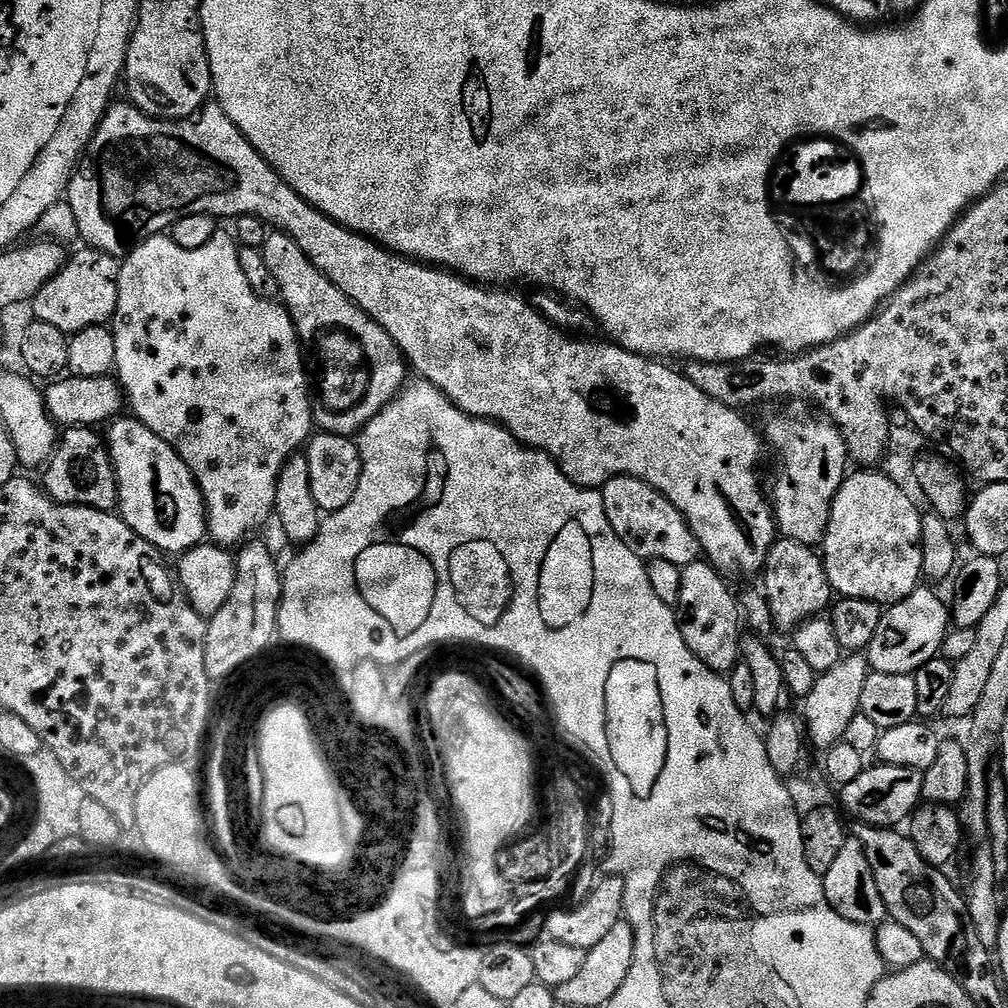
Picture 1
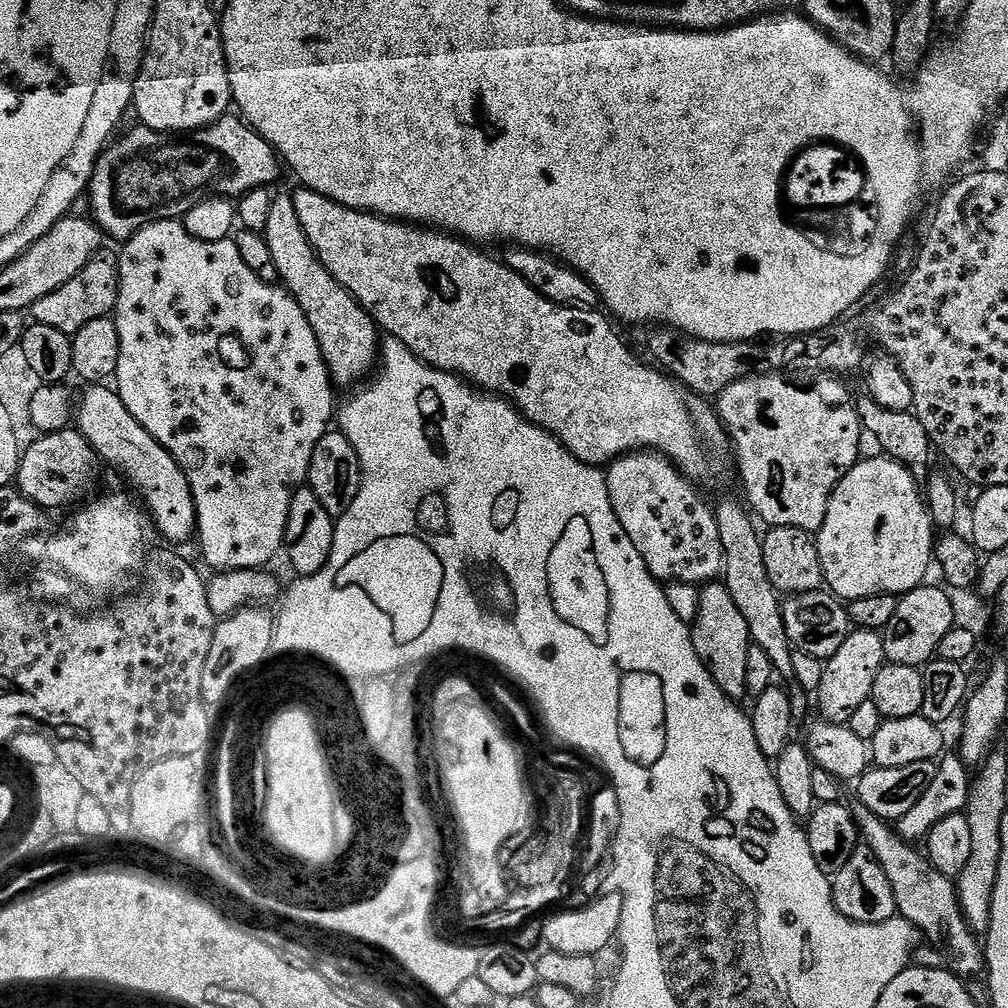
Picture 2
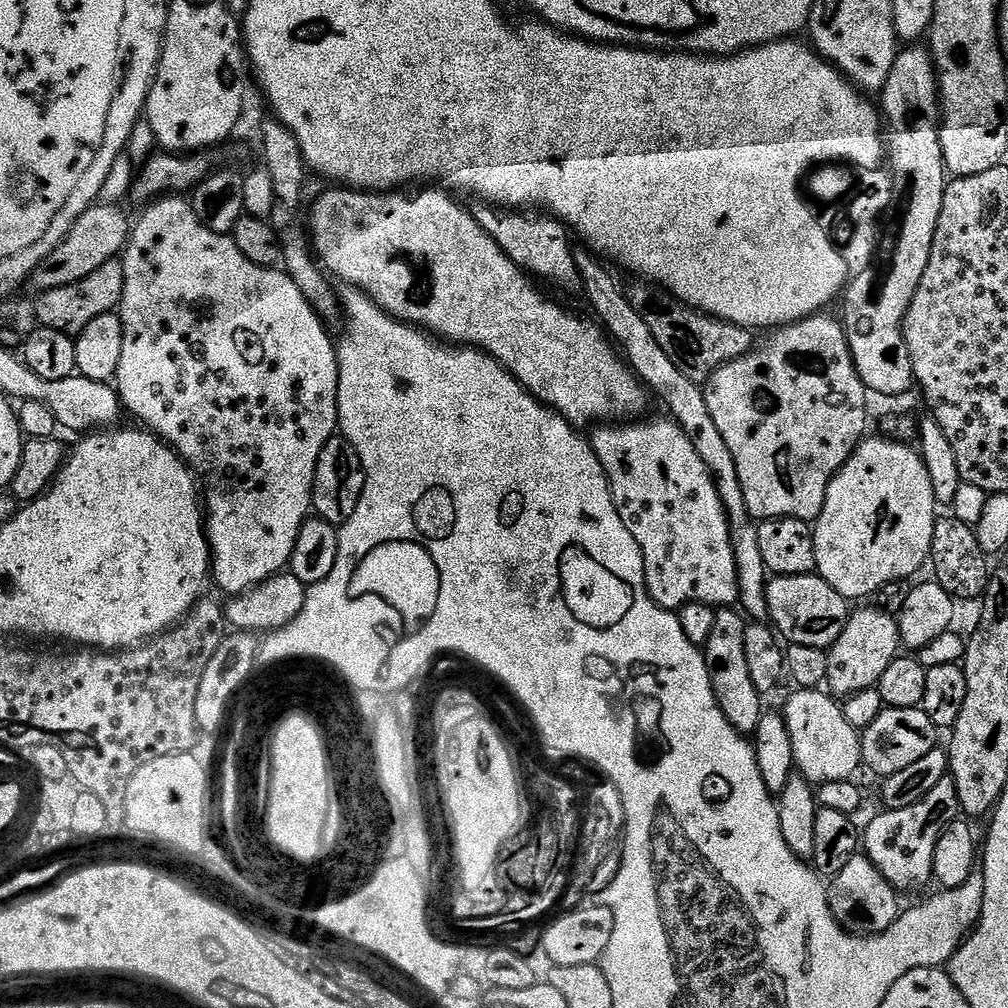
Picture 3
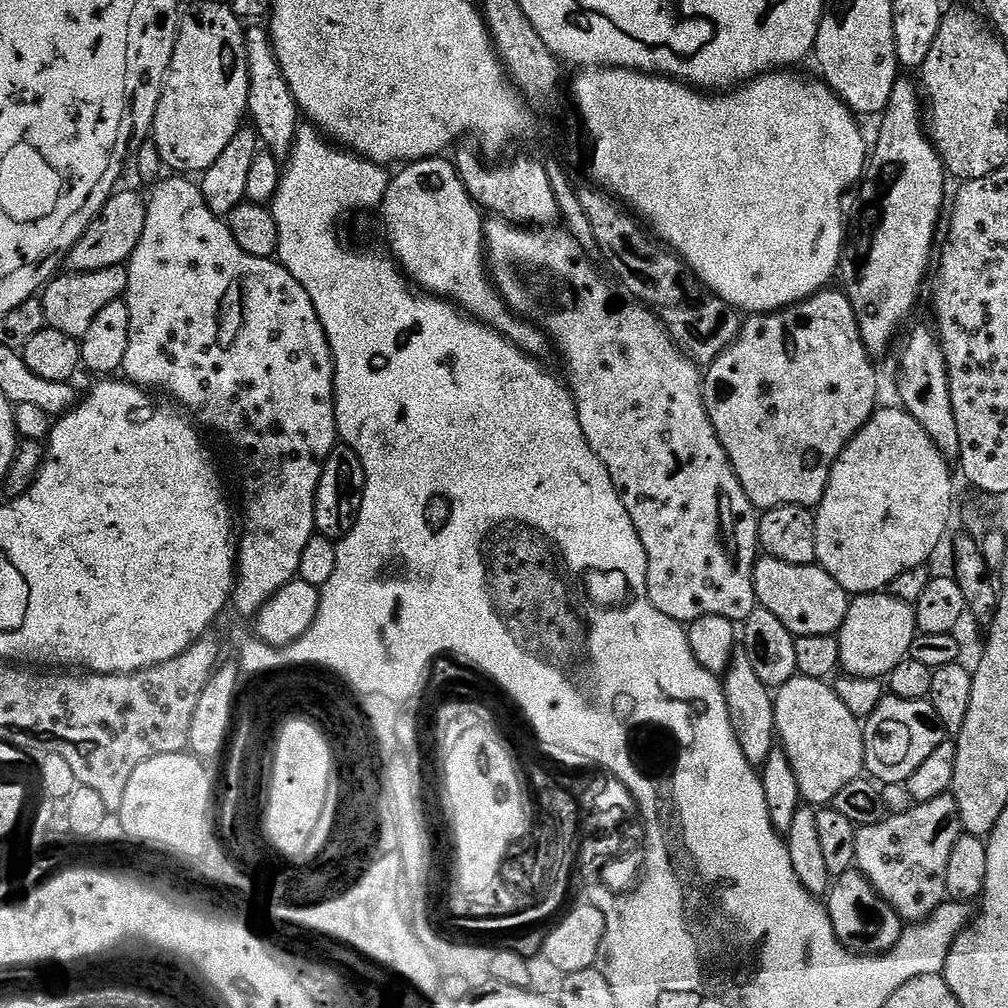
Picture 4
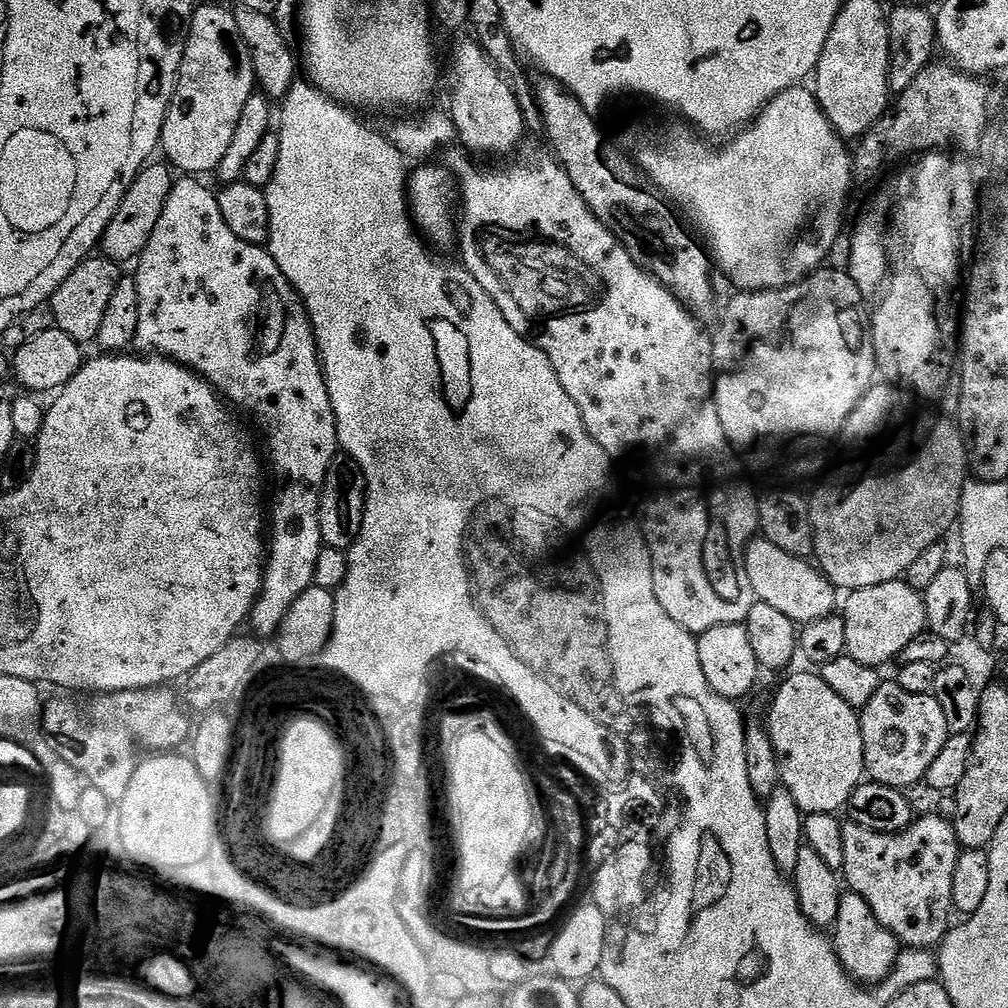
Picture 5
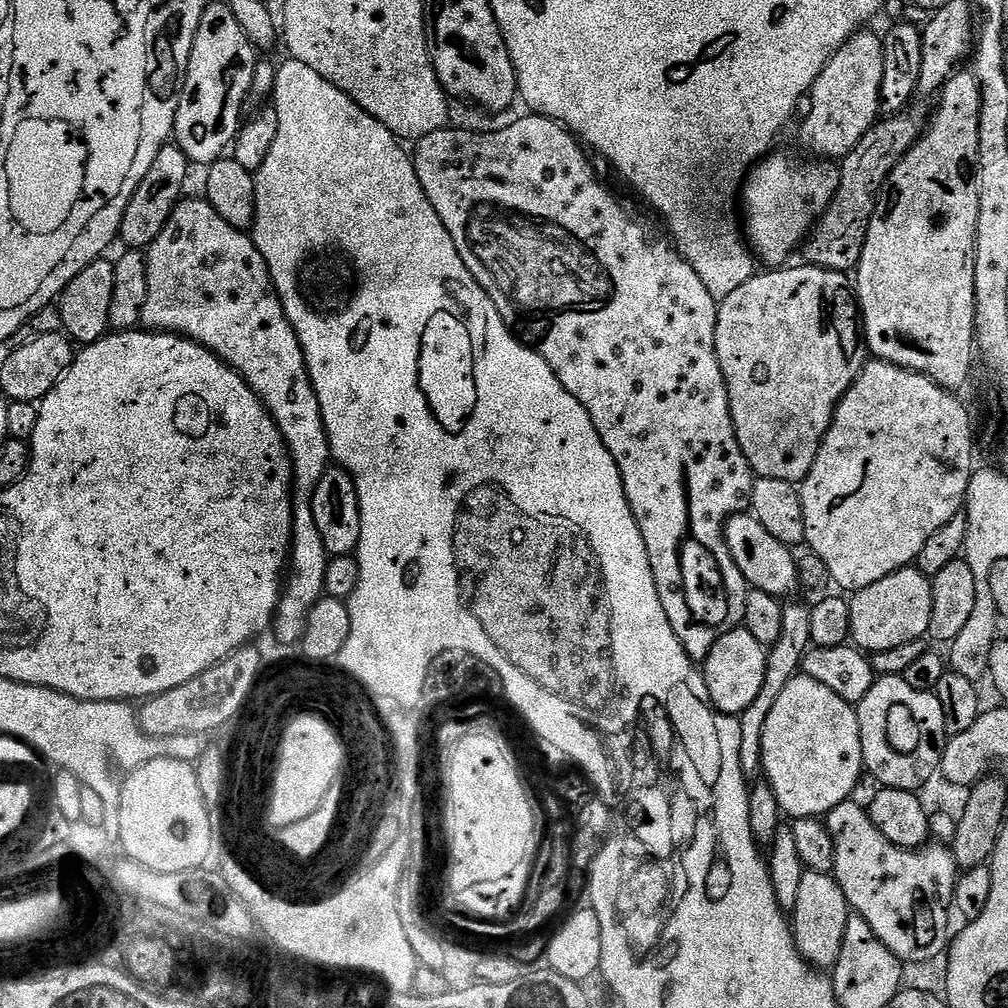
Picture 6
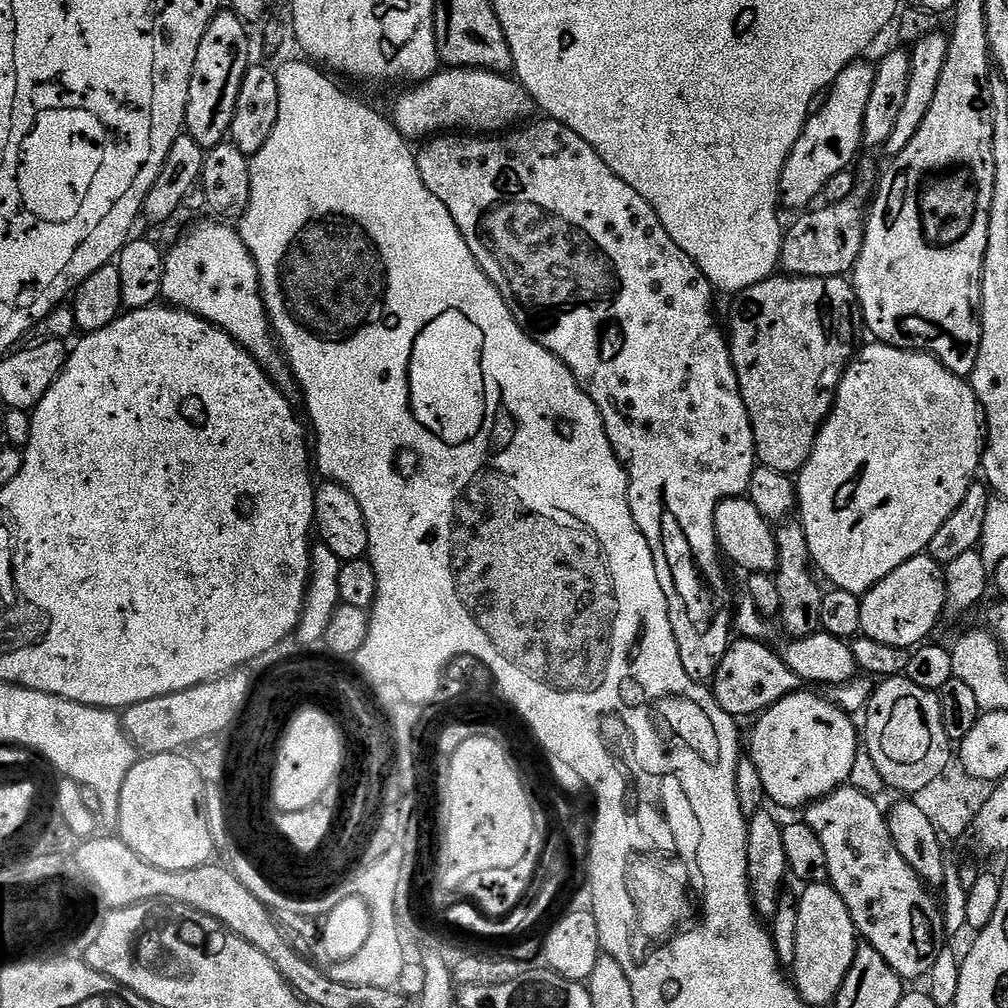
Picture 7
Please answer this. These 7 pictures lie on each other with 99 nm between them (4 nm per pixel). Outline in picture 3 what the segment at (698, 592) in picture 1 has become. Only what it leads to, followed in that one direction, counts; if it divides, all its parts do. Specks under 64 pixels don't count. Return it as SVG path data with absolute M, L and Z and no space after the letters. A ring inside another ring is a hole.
M727 607L717 611L714 618L714 630L708 641L702 646L702 651L710 674L710 686L714 690L714 698L718 702L722 714L726 714L726 718L730 722L730 726L734 726L734 730L738 730L741 736L748 738L758 730L758 722L765 714L766 705L760 701L763 700L762 694L758 690L758 686L754 686L754 682L750 678L750 666L746 663L746 630L748 624L739 611L736 611L737 613L732 611L736 610Z

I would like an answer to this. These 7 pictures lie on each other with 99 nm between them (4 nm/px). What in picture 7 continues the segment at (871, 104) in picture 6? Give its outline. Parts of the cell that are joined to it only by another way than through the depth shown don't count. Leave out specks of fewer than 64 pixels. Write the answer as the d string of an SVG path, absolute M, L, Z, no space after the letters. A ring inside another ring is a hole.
M863 59L855 60L827 89L826 106L818 114L809 116L798 142L794 142L794 150L786 158L786 166L782 170L780 190L783 207L804 210L815 205L816 200L824 192L824 187L839 172L844 172L861 155L864 143L864 119L866 105L870 102L870 94L874 90L876 64L864 64Z

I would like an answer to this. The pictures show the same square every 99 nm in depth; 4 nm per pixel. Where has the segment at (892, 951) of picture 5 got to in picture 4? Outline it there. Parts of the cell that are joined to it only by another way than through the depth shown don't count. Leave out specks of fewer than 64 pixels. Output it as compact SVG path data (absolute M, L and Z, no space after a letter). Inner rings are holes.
M855 870L833 879L826 897L826 907L836 937L852 952L865 956L879 956L882 952L889 952L906 927L905 921L874 890L870 881Z

